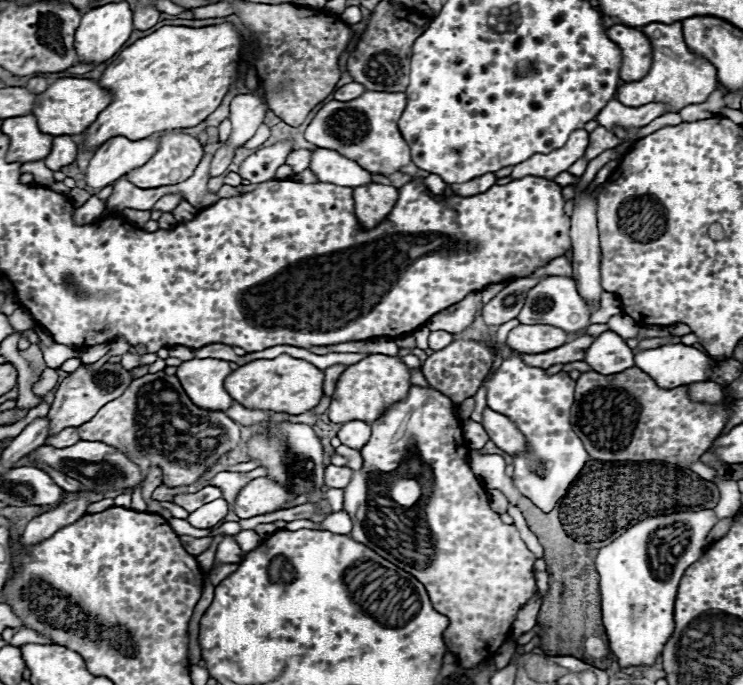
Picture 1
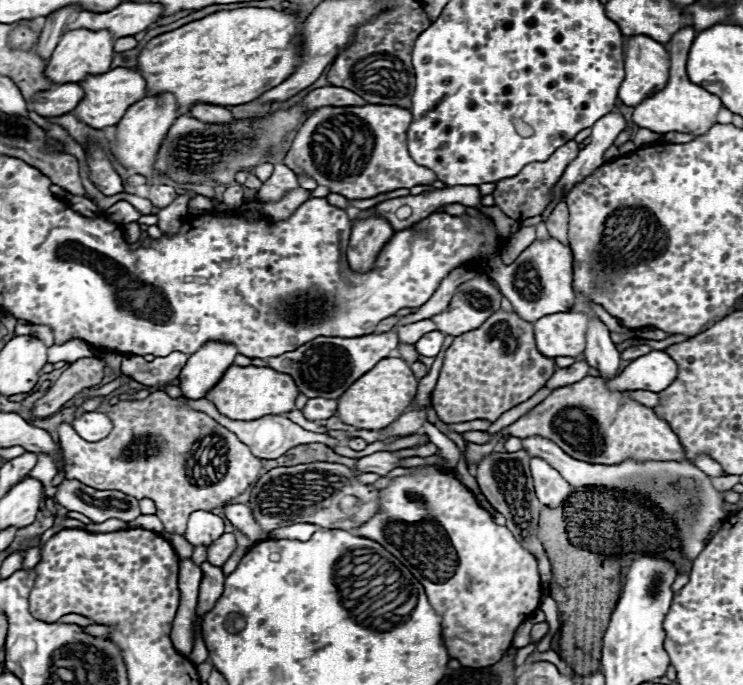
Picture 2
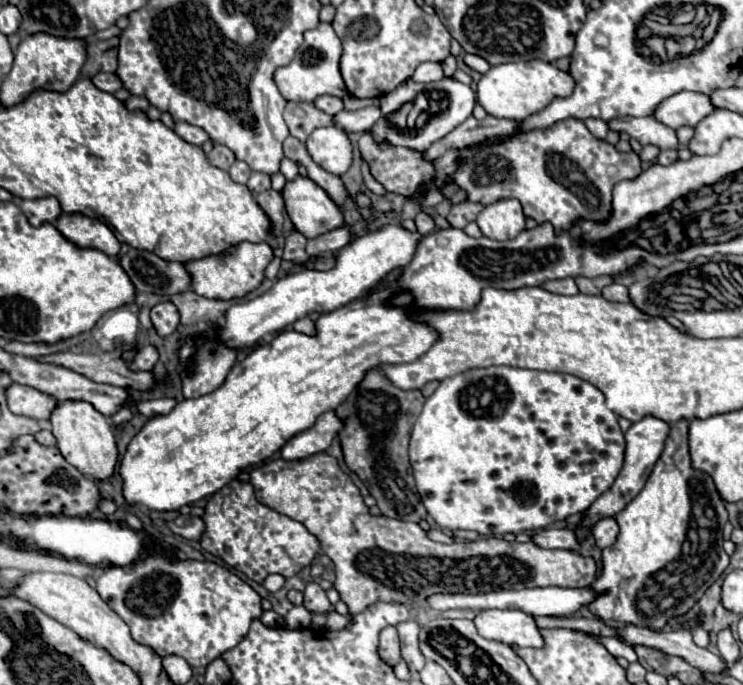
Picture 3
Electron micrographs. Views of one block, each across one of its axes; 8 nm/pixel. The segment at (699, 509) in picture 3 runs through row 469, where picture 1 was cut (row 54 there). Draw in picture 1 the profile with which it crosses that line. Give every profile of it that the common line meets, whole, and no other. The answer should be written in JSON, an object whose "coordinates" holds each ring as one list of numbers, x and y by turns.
{"coordinates":[[652,22,652,24,646,24,642,32,648,36,652,44,652,54,654,54,652,68,642,80,622,84,618,88,616,98,624,106,644,106,650,102,662,102,666,104,666,114,680,112,682,108,690,104,706,102,706,98,718,88,716,68,706,58,696,56,688,50,684,36,682,36,682,22,674,22,674,24]]}

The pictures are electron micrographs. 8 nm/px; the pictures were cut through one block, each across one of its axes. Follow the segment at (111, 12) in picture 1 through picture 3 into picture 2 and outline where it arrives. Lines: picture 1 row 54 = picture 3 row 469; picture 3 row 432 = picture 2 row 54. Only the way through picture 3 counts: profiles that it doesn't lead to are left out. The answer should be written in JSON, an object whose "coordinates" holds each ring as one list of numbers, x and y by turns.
{"coordinates":[[68,30,60,44,56,46,52,58,46,66,46,78,50,78,54,84,68,84,68,82,80,82,86,78,86,74,102,74,102,70,110,70,114,54,114,36,110,30]]}

